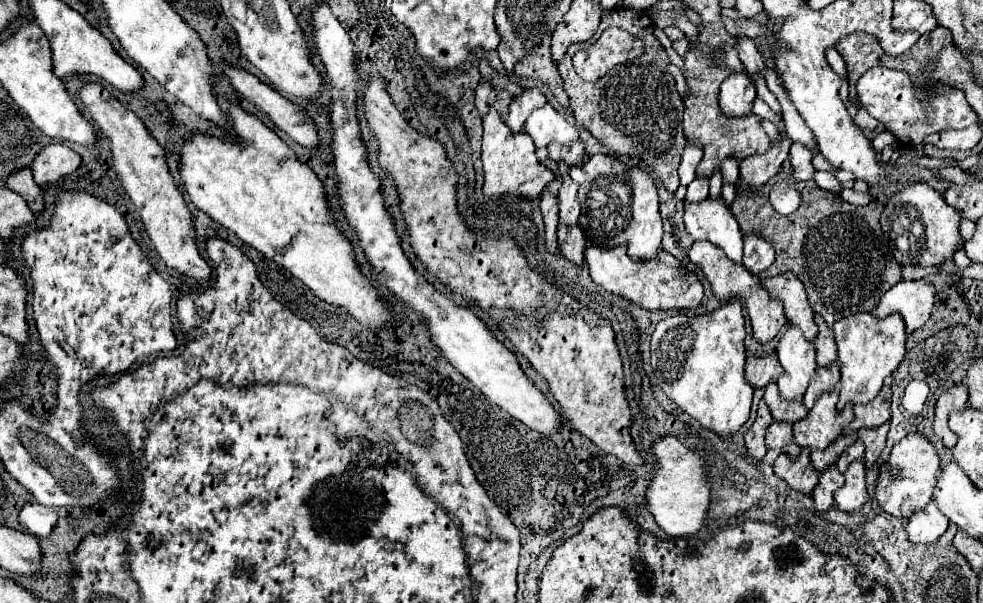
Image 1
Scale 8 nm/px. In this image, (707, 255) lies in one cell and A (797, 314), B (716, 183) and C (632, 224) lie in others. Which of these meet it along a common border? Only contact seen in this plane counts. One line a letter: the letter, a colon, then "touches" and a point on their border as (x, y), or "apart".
A: touches (774, 299)
B: apart
C: apart

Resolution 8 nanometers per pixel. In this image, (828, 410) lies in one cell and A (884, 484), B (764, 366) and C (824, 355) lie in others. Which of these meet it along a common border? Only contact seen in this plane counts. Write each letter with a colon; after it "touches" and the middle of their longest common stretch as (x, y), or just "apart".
A: apart
B: apart
C: apart

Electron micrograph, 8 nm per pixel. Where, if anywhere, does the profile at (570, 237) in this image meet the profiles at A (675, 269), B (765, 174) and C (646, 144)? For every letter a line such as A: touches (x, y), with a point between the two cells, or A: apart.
A: touches (584, 255)
B: apart
C: apart

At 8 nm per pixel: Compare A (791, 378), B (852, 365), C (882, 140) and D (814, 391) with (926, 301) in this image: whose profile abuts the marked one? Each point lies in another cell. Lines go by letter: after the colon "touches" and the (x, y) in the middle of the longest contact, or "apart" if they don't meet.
A: apart
B: touches (892, 314)
C: apart
D: apart

